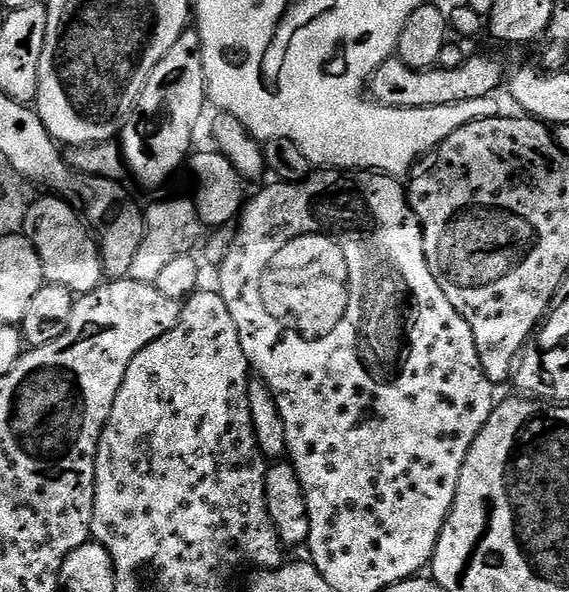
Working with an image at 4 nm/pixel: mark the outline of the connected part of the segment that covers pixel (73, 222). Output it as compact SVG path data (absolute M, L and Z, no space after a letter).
M57 196L35 197L24 216L21 233L30 239L42 261L42 276L46 282L60 284L76 296L90 294L102 285L102 257L79 211L69 201Z

